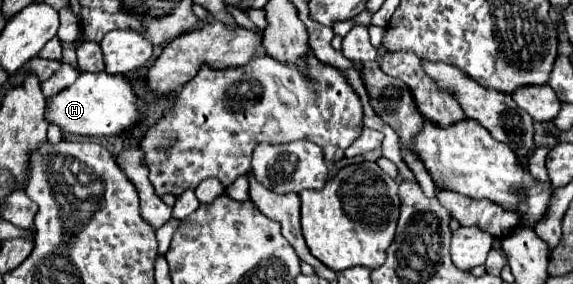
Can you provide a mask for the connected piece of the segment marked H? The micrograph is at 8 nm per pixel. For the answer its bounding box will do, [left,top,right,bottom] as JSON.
[47,73,145,137]

